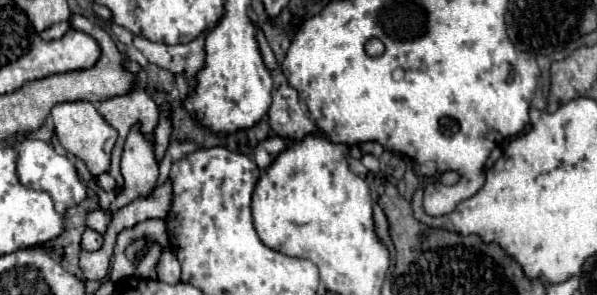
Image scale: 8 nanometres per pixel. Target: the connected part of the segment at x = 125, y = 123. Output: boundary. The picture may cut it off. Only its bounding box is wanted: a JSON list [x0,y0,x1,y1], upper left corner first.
[98,86,160,189]

